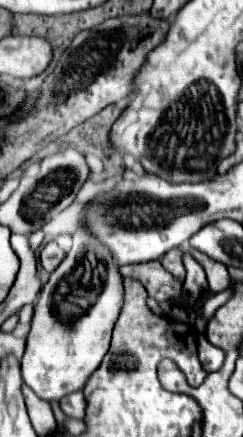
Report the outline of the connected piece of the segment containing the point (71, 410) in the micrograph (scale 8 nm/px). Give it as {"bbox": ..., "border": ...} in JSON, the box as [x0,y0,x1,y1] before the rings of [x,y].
{"bbox":[60,391,86,419],"border":[[[76,391],[68,397],[64,397],[60,401],[60,409],[62,413],[68,417],[68,419],[84,419],[84,413],[86,413],[86,401],[84,401],[84,395],[82,391]]]}

